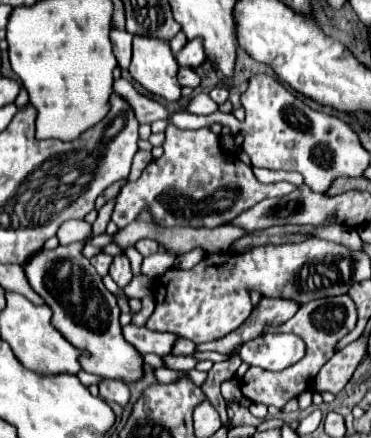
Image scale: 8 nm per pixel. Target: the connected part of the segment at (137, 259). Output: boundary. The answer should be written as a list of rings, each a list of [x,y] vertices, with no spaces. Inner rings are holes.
[[[128,246],[128,248],[124,248],[124,254],[128,256],[128,260],[130,260],[130,264],[132,264],[132,272],[138,276],[138,274],[140,274],[140,264],[142,264],[140,252],[136,250],[136,246]]]

